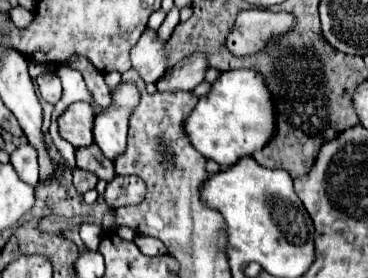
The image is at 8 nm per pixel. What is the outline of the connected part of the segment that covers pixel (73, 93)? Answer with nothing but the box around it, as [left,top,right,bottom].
[54,68,100,118]

